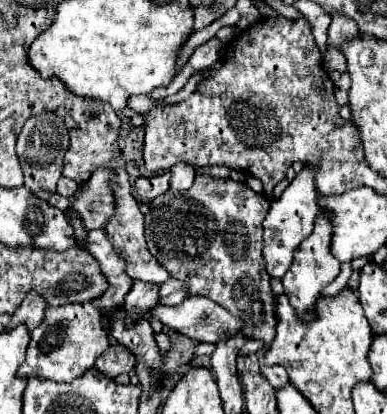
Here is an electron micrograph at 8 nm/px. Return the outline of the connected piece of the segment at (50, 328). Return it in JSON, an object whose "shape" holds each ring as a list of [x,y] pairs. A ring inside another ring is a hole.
{"shape":[[[70,303],[58,309],[46,307],[44,321],[30,333],[30,345],[18,377],[42,377],[52,381],[74,381],[108,349],[108,333],[102,329],[94,303]]]}

